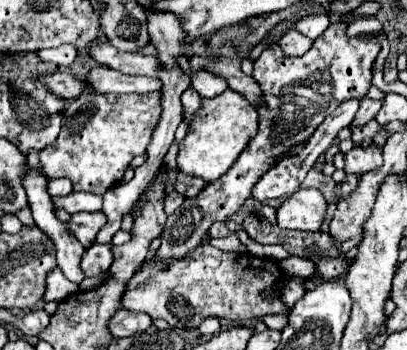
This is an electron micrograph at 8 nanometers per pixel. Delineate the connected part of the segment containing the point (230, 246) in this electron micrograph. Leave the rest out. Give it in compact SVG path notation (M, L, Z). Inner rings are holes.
M234 232L226 238L211 238L209 244L217 249L223 250L224 252L248 253L247 248L245 248L245 246L240 242Z

